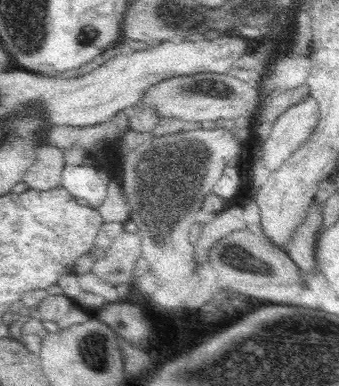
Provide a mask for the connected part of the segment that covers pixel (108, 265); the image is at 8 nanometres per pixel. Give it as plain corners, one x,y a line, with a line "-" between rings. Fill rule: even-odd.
122,232
116,236
110,249
101,258
94,257
90,268
100,280
110,284
133,284
132,268
136,258
142,254
141,239
138,234

